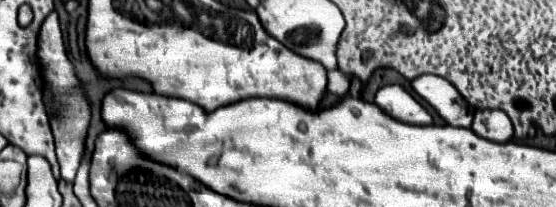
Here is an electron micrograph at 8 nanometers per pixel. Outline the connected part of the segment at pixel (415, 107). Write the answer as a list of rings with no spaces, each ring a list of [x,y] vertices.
[[[389,84],[379,88],[375,102],[389,116],[405,124],[431,124],[429,112],[399,84]]]

